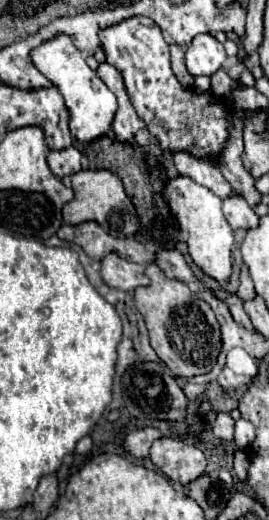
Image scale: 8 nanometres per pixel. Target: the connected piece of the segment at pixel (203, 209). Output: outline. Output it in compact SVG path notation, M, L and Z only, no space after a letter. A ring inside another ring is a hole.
M176 178L166 184L168 206L180 222L180 232L188 244L188 254L192 262L218 284L226 284L232 274L232 244L234 234L226 220L222 220L222 198L212 190L196 184L192 178Z

